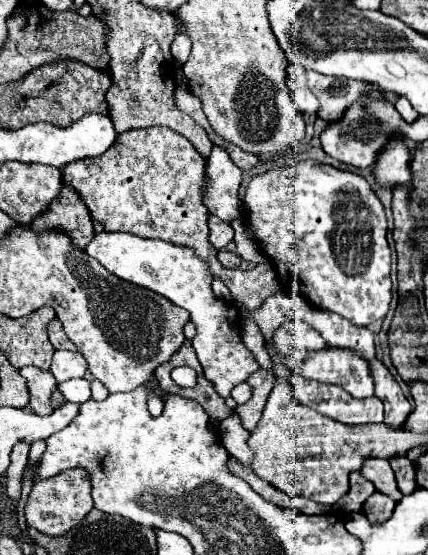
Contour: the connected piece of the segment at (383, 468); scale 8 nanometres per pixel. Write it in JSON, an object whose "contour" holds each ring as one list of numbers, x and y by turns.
{"contour":[[367,458,361,472,359,472,363,478,371,480,375,484,375,488,387,496,391,496,393,500,399,502,399,496,403,496,397,488,397,482,395,482,395,476,393,476,393,470,389,466,387,460,379,460,379,458]]}

